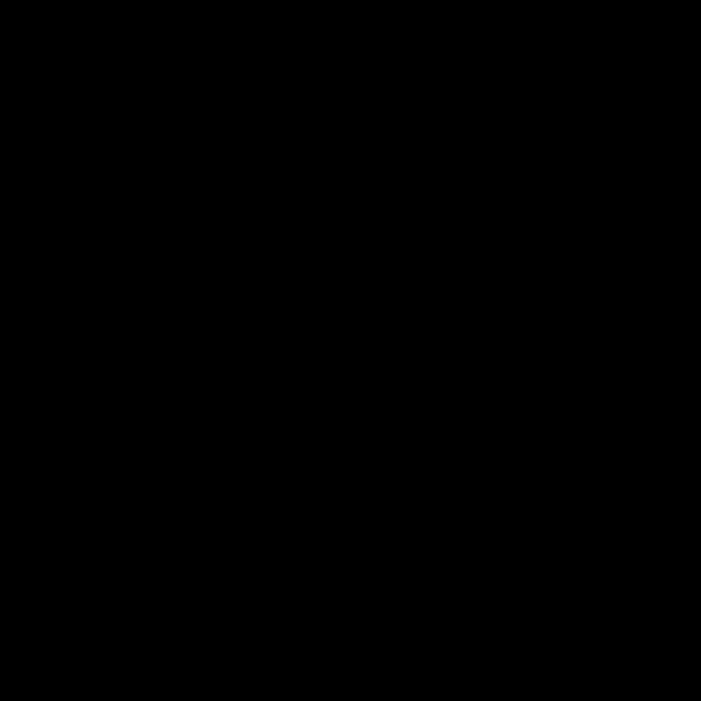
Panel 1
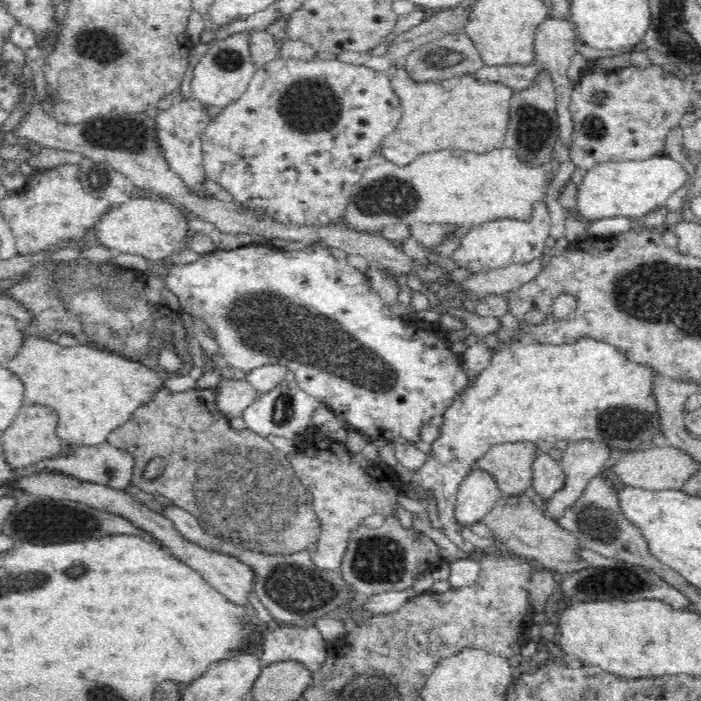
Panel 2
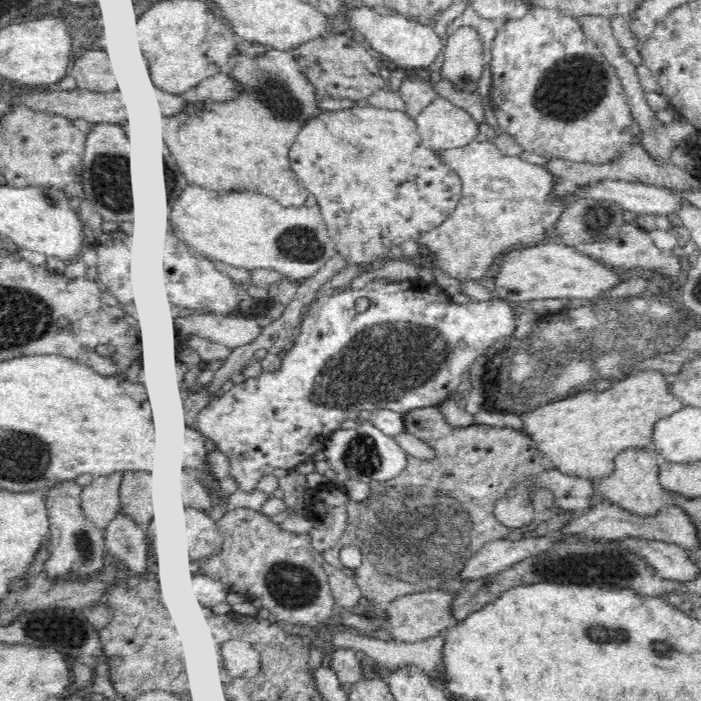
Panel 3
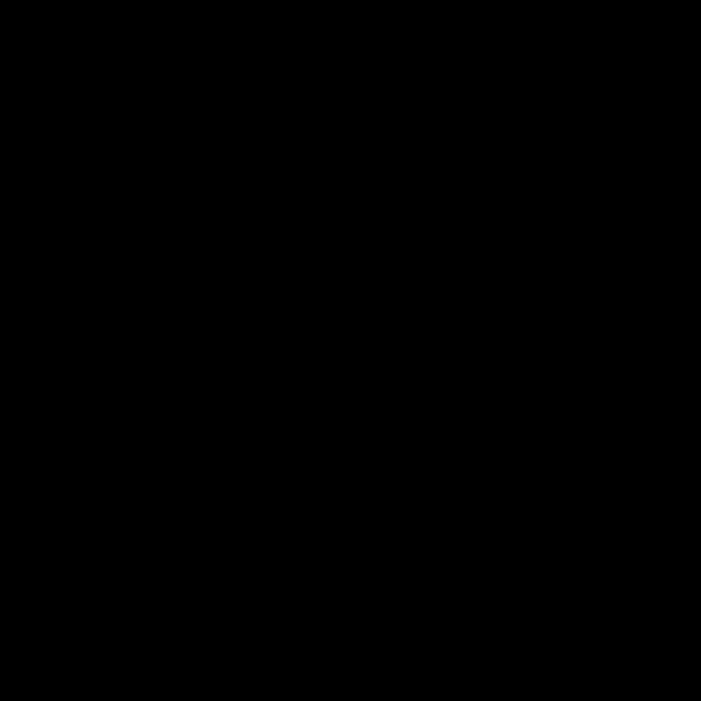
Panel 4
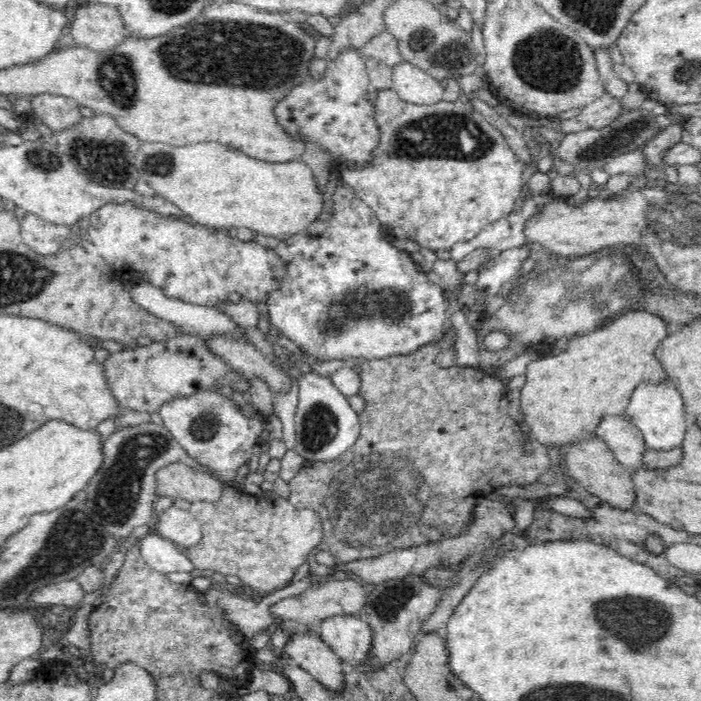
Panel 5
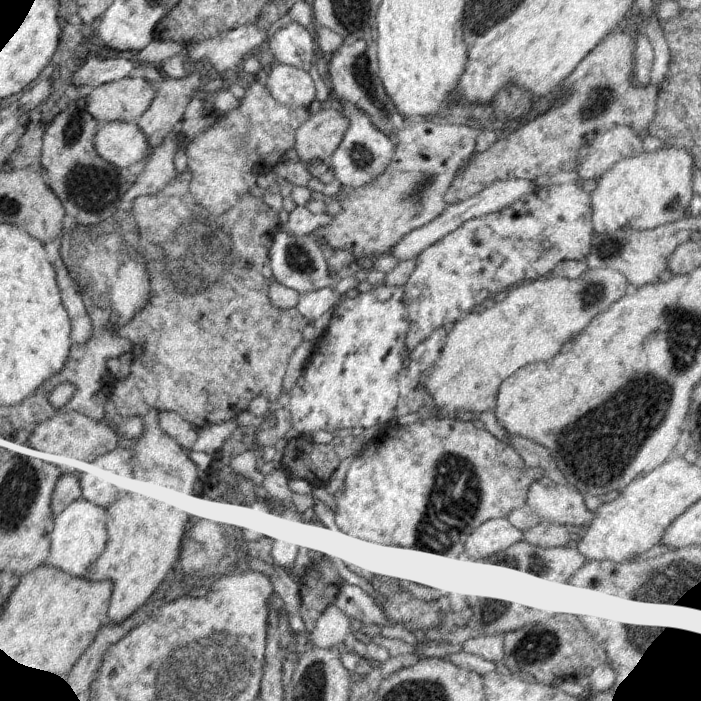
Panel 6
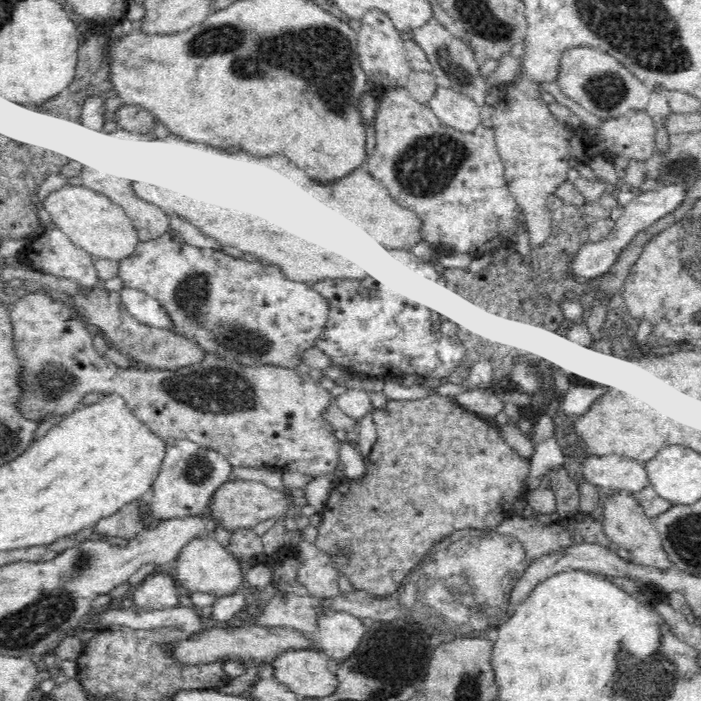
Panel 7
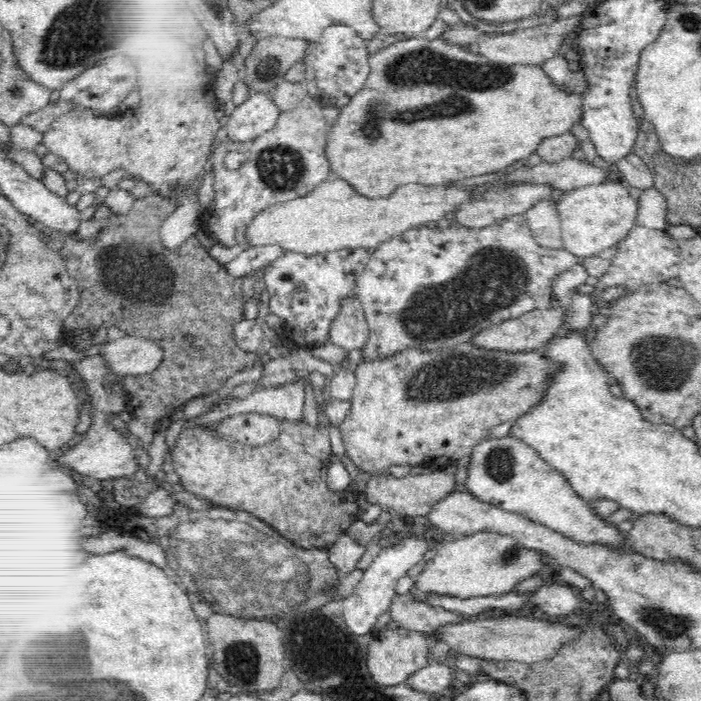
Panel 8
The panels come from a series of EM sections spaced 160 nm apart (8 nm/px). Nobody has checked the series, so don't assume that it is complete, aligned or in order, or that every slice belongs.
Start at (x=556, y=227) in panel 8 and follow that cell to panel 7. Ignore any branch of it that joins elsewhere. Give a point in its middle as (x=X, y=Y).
(x=116, y=183)

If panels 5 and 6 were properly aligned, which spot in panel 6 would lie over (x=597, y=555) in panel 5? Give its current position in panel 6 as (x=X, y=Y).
(x=31, y=377)

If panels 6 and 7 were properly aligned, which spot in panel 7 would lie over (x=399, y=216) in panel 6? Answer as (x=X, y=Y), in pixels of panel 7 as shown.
(x=233, y=387)

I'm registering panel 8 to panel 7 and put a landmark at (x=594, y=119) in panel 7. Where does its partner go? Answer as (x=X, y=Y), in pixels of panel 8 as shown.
(x=121, y=116)

